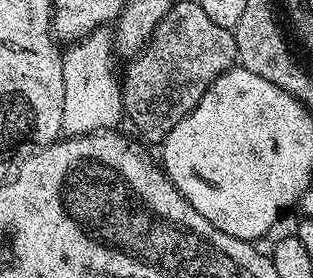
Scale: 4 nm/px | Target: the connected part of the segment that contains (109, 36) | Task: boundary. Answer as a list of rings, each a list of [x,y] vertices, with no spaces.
[[[101,28],[73,42],[63,51],[62,84],[66,88],[66,100],[62,100],[62,131],[65,135],[95,134],[98,130],[119,127],[124,105],[119,83],[112,76],[114,59],[114,34]]]

